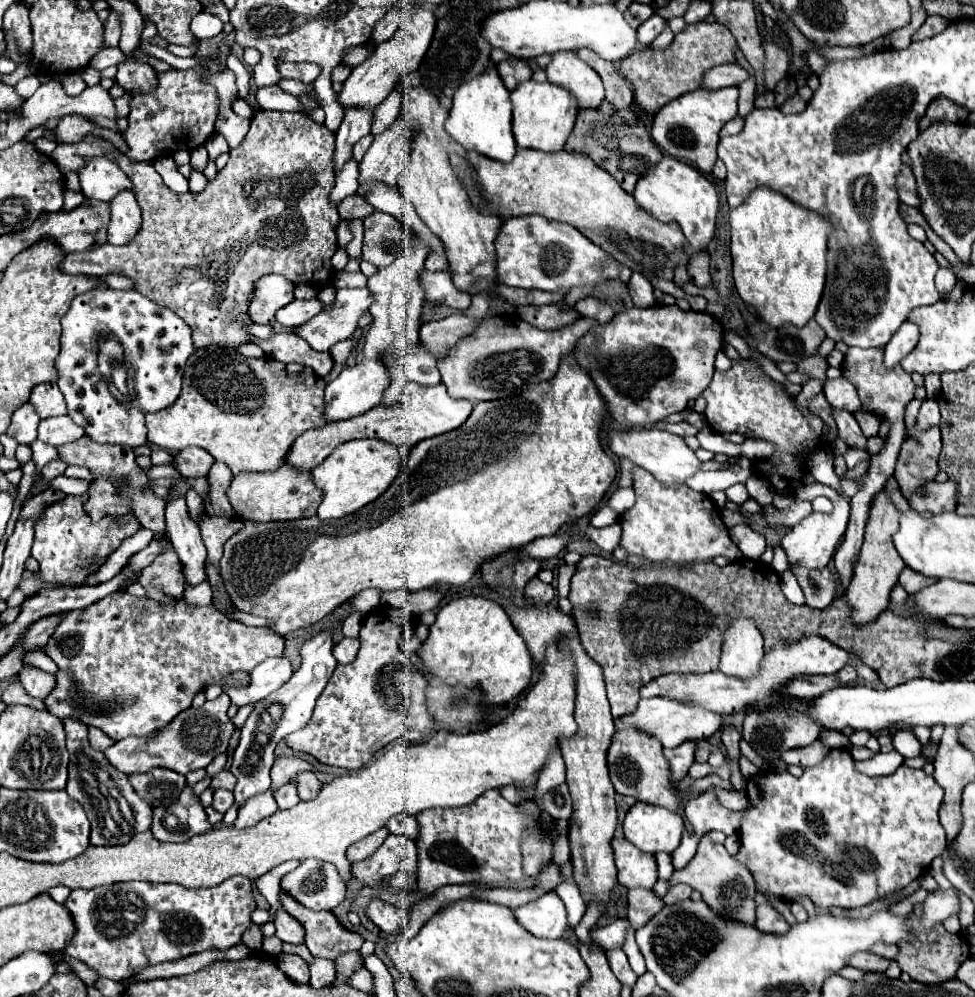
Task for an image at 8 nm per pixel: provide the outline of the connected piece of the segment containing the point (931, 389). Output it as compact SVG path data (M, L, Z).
M923 375L925 377L925 389L927 389L927 399L935 399L941 391L941 381L939 375Z

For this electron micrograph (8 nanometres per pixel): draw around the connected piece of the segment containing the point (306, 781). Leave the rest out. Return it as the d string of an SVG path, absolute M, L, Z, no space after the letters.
M311 771L297 773L291 781L297 785L297 795L299 795L303 801L315 799L315 797L319 795L319 791L321 791L321 783L317 781L315 773L311 773Z

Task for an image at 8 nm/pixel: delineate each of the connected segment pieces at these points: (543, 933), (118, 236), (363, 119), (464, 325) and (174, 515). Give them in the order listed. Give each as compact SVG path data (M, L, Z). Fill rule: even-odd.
M555 891L545 893L537 901L517 907L513 915L517 923L535 937L559 939L567 929L567 911Z
M131 191L119 193L111 199L111 223L109 223L109 243L123 245L129 243L143 223L141 207Z
M349 109L345 111L345 117L341 121L341 127L337 131L337 143L335 143L335 155L333 155L333 169L335 175L343 169L347 161L353 157L353 145L369 133L369 125L373 119L373 111L369 109Z
M451 315L441 321L431 321L421 325L421 339L427 349L439 359L447 347L451 347L457 339L469 335L479 325L477 319L469 319L465 315Z
M177 497L167 503L165 511L167 519L167 533L171 539L173 549L179 553L179 559L183 559L183 573L187 585L199 585L205 577L205 557L207 549L203 545L199 527L191 521L187 513L185 499Z

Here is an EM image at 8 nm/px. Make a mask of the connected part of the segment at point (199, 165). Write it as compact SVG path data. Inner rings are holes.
M197 147L191 151L191 167L197 171L205 171L207 167L207 149L205 147Z

